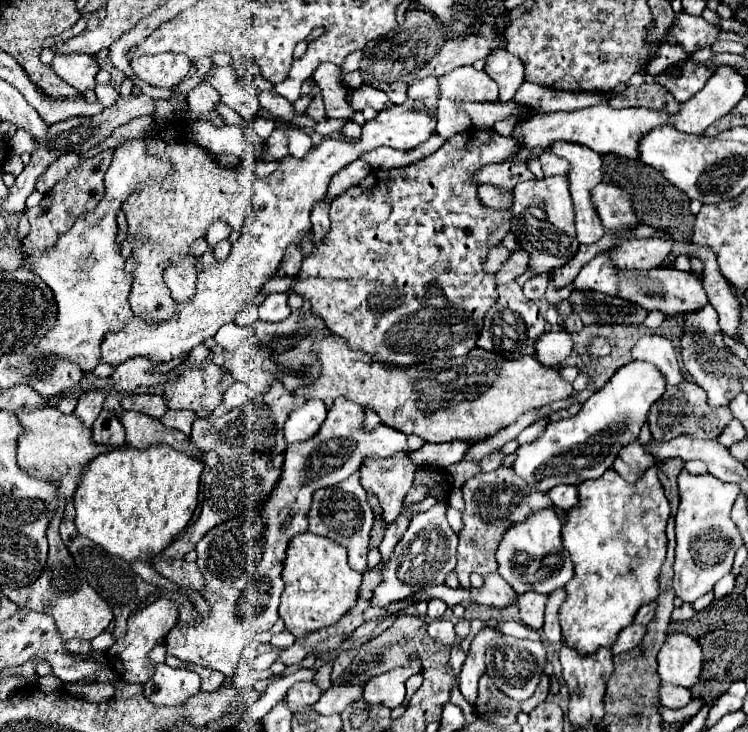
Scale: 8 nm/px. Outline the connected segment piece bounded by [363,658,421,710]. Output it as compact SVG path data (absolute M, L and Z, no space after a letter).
M411 658L407 666L395 668L391 672L379 674L373 680L367 682L365 692L363 692L363 700L365 700L365 708L397 708L403 698L405 698L405 682L409 676L421 672L421 664L419 660Z

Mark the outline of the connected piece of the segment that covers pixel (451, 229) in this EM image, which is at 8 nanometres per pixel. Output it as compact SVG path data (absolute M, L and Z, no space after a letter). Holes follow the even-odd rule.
M473 128L473 130L465 130L465 132L455 134L437 152L433 152L431 156L427 156L415 164L409 164L403 168L391 168L391 170L375 170L375 172L367 174L361 182L347 188L343 194L339 194L333 200L333 204L331 204L331 228L329 228L327 236L323 238L322 244L317 246L316 252L302 261L300 276L291 278L289 294L299 294L305 302L311 304L311 312L319 314L337 334L347 332L347 342L351 348L359 348L359 350L375 356L375 360L381 360L381 362L389 360L389 362L399 364L399 366L409 366L409 364L423 362L427 358L447 358L447 356L467 354L477 344L479 332L483 328L485 312L497 300L495 278L493 278L493 274L485 274L481 264L487 256L487 250L491 246L497 246L503 240L503 236L511 230L511 222L513 222L511 210L497 212L497 210L489 210L489 208L481 206L481 202L477 198L477 184L473 182L473 174L481 166L493 164L493 162L503 162L515 152L517 152L517 144L513 142L513 138L505 138L505 136L497 134L495 130ZM321 269L327 269L327 278L321 276Z

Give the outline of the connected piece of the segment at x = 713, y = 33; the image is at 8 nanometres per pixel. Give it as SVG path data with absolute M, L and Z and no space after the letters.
M677 12L675 22L667 30L667 34L675 36L675 42L685 50L685 54L711 46L717 40L717 32L719 28L707 24L703 16L693 16L687 12Z

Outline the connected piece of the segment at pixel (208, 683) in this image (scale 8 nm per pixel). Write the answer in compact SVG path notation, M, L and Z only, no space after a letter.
M169 658L169 660L175 664L175 668L185 668L185 670L191 670L191 672L199 674L199 678L201 678L201 690L211 690L213 692L225 680L225 676L221 672L215 672L215 670L209 670L209 668L203 668L203 666L195 666L195 664L185 664L185 662L177 660L177 658Z

